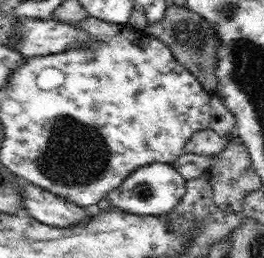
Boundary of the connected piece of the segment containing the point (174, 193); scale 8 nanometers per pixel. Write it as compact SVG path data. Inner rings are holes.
M152 164L138 168L107 196L112 208L133 213L134 215L163 216L176 207L185 196L186 180L171 164Z

